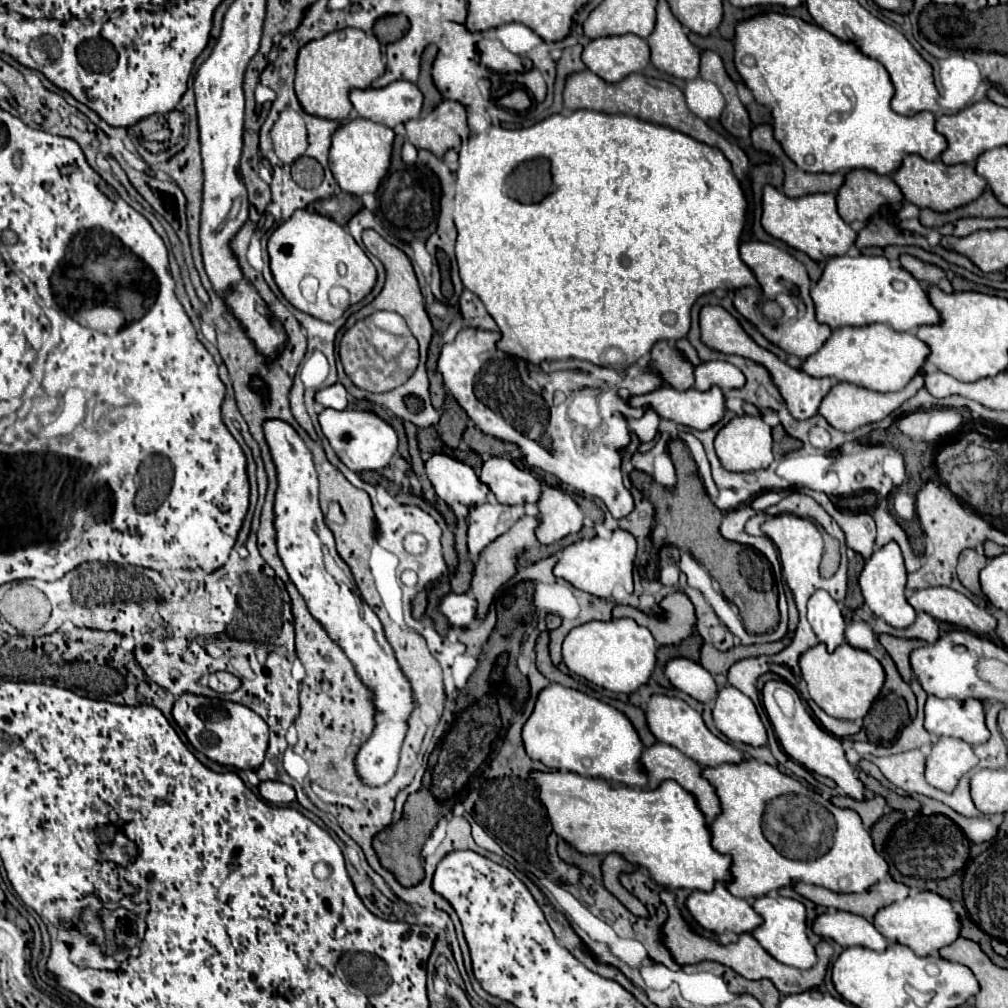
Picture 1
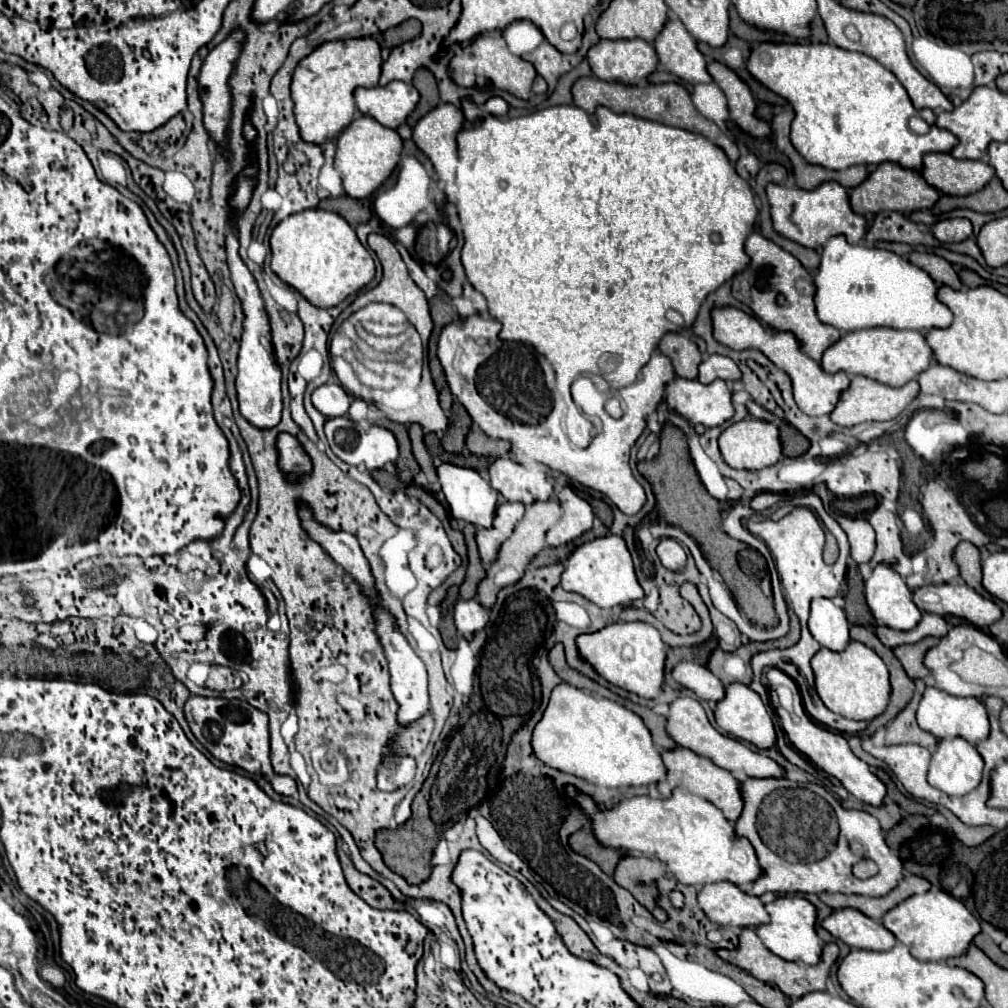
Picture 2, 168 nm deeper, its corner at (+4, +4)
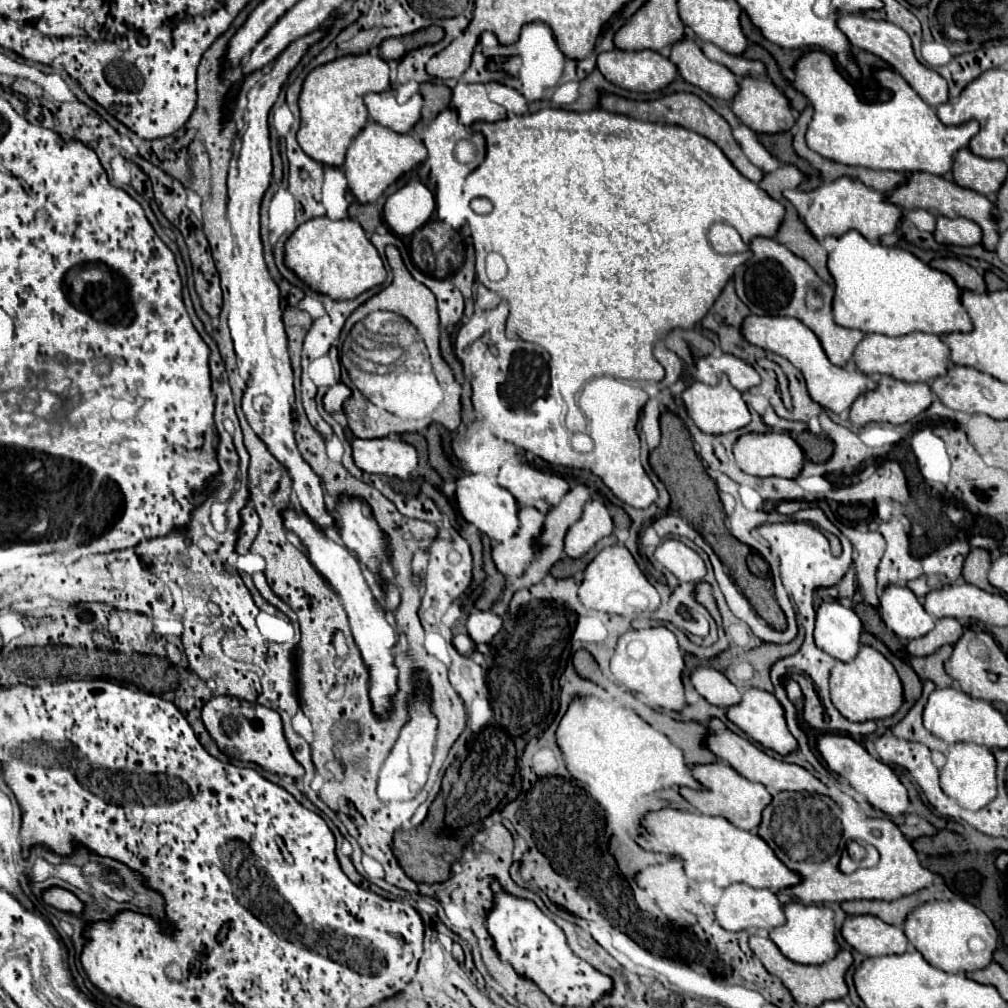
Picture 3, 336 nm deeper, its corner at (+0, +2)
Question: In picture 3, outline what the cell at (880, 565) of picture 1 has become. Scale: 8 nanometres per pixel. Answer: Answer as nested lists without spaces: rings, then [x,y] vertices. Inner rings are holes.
[[[889,585],[881,595],[879,613],[885,625],[905,643],[919,639],[935,627],[933,617],[923,609],[911,589]]]

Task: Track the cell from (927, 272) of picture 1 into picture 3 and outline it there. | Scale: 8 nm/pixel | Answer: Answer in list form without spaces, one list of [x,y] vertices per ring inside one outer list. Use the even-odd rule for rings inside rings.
[[[933,259],[929,265],[949,273],[961,289],[969,289],[969,291],[975,291],[975,293],[985,293],[987,291],[983,275],[979,275],[965,261],[959,261],[959,259]]]

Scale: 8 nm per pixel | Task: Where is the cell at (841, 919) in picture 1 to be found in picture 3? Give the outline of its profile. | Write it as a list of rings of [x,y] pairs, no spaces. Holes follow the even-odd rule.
[[[873,915],[847,917],[841,933],[845,941],[865,957],[905,953],[909,947],[909,941],[901,927],[887,925]]]

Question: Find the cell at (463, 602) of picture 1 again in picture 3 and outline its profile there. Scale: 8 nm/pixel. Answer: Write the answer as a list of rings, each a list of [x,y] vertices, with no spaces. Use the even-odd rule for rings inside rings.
[[[473,611],[467,629],[475,643],[491,643],[491,639],[501,631],[503,619],[491,611]]]

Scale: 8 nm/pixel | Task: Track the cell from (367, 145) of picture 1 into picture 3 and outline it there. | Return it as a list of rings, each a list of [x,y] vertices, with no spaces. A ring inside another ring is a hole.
[[[369,121],[351,143],[341,169],[349,181],[349,189],[355,195],[355,199],[359,203],[373,203],[393,181],[397,181],[403,173],[415,169],[425,159],[427,149],[421,143],[417,143],[411,135],[393,133],[391,129],[377,125],[377,121]]]

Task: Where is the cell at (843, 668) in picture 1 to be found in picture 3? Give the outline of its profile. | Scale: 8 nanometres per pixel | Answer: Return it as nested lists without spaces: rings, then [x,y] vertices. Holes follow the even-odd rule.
[[[861,647],[851,663],[835,663],[831,673],[831,699],[845,719],[861,723],[895,715],[903,703],[903,689],[895,667],[877,649]]]

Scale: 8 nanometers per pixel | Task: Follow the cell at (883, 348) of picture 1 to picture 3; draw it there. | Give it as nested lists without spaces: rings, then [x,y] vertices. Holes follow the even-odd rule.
[[[871,333],[857,345],[853,353],[853,363],[857,369],[865,375],[889,375],[899,381],[915,383],[915,381],[931,381],[947,373],[949,369],[949,347],[939,335],[933,333],[909,333],[903,337],[887,337],[887,335],[877,335]]]

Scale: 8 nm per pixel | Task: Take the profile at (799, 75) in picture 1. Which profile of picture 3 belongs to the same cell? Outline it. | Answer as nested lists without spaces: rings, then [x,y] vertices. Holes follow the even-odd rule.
[[[819,51],[807,53],[803,59],[797,61],[793,71],[795,71],[795,81],[793,81],[795,89],[799,89],[815,109],[815,115],[807,133],[809,147],[821,153],[821,157],[829,157],[843,165],[889,169],[889,171],[899,171],[899,173],[925,171],[933,175],[945,175],[953,167],[955,153],[967,147],[971,137],[977,135],[979,131],[977,121],[967,121],[963,125],[941,125],[935,109],[929,107],[899,73],[889,71],[889,69],[875,71],[875,79],[879,81],[879,87],[887,91],[887,97],[881,101],[861,99],[859,89],[851,81],[845,81],[845,77],[835,69],[835,63],[827,53],[819,53]]]

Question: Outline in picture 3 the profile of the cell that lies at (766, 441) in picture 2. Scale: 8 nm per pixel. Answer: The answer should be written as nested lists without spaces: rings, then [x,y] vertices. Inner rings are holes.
[[[747,433],[747,435],[739,437],[739,441],[733,445],[733,455],[735,455],[739,469],[743,473],[749,473],[755,477],[777,475],[777,477],[785,477],[785,479],[797,479],[803,469],[803,463],[805,463],[803,449],[787,433],[765,433],[765,435]]]

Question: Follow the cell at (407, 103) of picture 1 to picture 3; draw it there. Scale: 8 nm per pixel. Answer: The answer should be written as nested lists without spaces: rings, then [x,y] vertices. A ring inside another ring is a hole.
[[[387,89],[383,93],[367,93],[365,105],[369,109],[369,115],[377,123],[381,123],[397,133],[407,133],[421,117],[423,97],[419,93],[415,93],[407,103],[397,103],[395,91]]]

